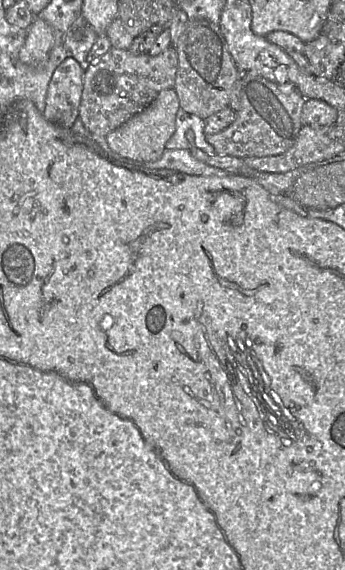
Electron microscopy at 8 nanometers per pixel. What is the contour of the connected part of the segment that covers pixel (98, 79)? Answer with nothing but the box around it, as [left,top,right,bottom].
[79,46,178,137]

